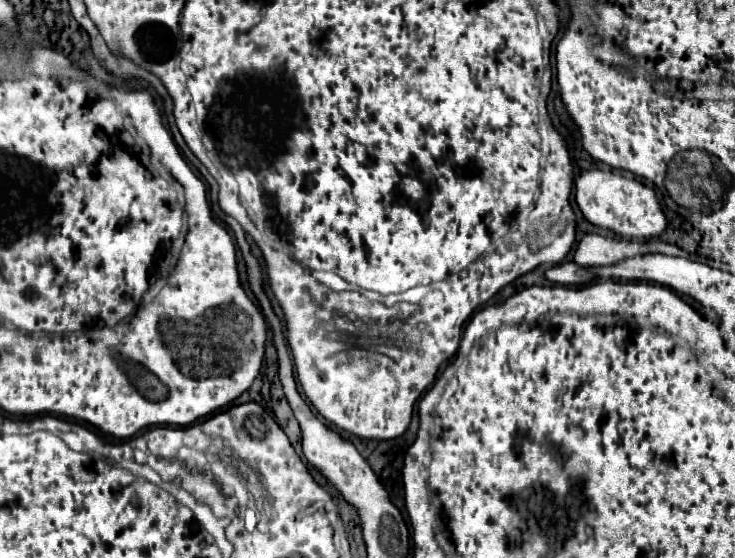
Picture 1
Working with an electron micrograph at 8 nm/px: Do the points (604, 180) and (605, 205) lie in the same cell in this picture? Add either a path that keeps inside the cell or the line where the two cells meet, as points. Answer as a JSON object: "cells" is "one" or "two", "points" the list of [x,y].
{"cells":"one","points":[[606,193]]}

